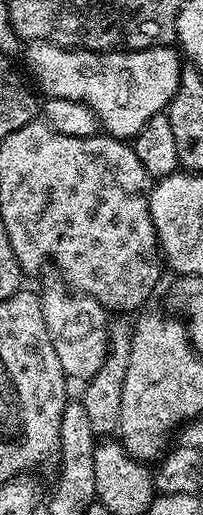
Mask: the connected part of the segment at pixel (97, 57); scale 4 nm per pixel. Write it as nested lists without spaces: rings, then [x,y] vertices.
[[[32,42],[24,52],[27,75],[36,79],[35,87],[45,92],[45,97],[70,99],[86,105],[99,120],[99,127],[107,135],[117,138],[135,138],[154,118],[154,114],[164,112],[175,91],[178,90],[182,56],[175,47],[157,46],[154,48],[133,48],[114,52],[87,52],[85,48],[63,48],[47,42]]]

